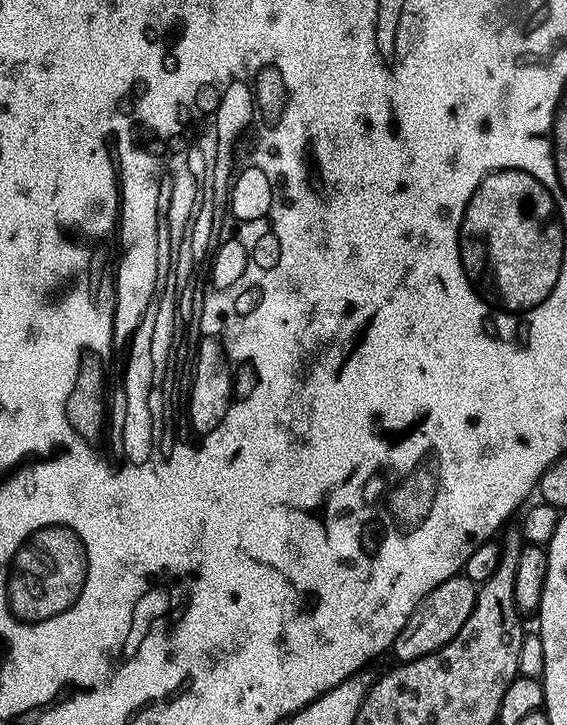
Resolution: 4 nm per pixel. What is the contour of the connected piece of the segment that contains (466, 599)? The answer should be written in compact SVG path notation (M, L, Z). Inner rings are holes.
M463 574L446 578L442 586L434 586L434 590L430 590L430 594L422 598L414 614L410 614L406 626L402 626L398 638L393 642L391 651L396 652L395 659L400 662L417 660L426 654L434 654L434 650L446 646L446 642L450 642L450 638L454 638L458 630L462 630L466 618L470 618L470 610L474 610L477 587L469 576Z

